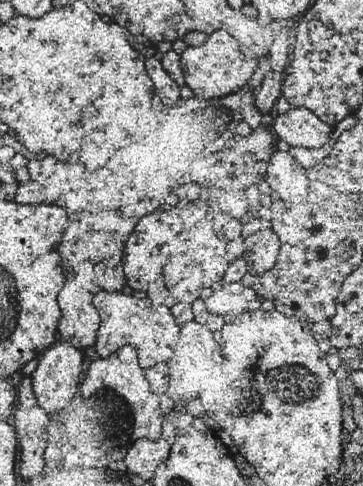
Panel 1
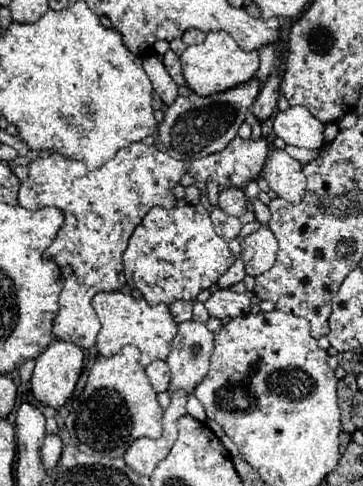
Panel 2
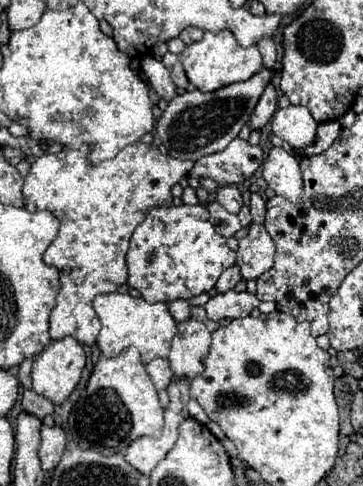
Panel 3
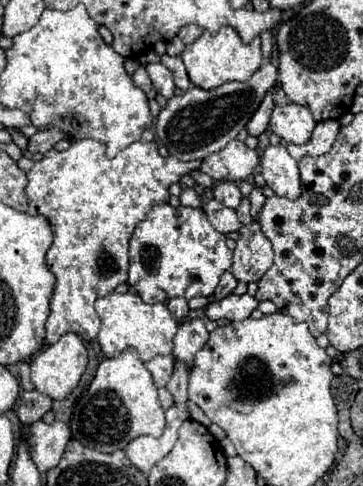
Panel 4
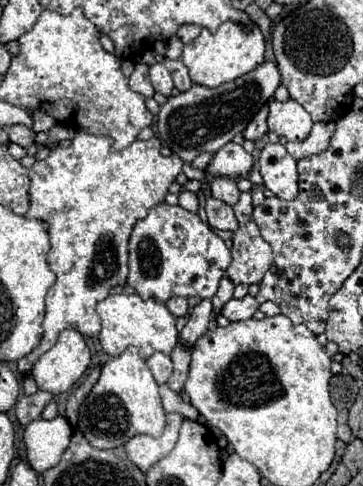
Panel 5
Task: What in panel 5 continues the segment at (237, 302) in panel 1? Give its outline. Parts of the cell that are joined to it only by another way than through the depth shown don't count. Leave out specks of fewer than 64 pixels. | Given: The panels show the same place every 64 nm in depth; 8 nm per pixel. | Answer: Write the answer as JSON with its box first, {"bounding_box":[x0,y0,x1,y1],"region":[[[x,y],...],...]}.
{"bounding_box":[220,296,258,322],"region":[[[244,296],[244,298],[232,298],[232,300],[228,300],[226,304],[224,304],[224,308],[220,310],[220,314],[224,316],[224,318],[228,318],[230,322],[236,322],[236,320],[248,320],[248,318],[252,318],[252,314],[258,310],[258,302],[256,302],[256,298],[252,298],[252,296]]]}

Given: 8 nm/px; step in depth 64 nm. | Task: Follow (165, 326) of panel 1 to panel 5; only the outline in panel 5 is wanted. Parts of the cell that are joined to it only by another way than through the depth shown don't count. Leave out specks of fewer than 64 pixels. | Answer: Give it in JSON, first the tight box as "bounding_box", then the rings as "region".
{"bounding_box":[96,294,178,360],"region":[[[110,294],[98,302],[96,312],[102,320],[100,344],[110,356],[120,356],[128,346],[136,346],[140,350],[140,358],[148,360],[154,352],[170,354],[178,342],[176,318],[168,312],[166,304],[156,300],[142,300],[138,294]]]}

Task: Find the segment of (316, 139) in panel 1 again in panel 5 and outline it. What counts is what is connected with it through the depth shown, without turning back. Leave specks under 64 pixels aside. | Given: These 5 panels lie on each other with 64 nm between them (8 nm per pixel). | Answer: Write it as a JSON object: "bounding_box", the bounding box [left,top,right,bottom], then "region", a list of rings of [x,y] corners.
{"bounding_box":[268,100,312,142],"region":[[[294,100],[288,102],[270,102],[270,116],[268,116],[268,130],[276,132],[278,136],[294,142],[302,142],[312,130],[310,114]]]}

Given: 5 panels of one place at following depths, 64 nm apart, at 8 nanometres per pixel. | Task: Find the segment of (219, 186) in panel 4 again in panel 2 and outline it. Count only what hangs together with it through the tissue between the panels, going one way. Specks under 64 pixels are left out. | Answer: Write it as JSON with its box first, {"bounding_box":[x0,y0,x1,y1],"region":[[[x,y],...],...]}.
{"bounding_box":[218,188,246,216],"region":[[[224,188],[218,196],[218,206],[230,216],[240,216],[246,210],[246,194],[240,188]]]}

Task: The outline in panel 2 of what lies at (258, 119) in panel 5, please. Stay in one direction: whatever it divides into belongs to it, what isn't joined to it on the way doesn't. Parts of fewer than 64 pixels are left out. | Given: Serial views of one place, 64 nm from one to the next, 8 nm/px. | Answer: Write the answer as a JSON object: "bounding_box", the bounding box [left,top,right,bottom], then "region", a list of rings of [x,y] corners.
{"bounding_box":[252,74,280,120],"region":[[[272,74],[260,88],[260,94],[256,96],[256,102],[252,104],[252,114],[260,120],[270,118],[276,112],[278,106],[278,98],[280,98],[280,84],[278,84],[278,76]]]}

